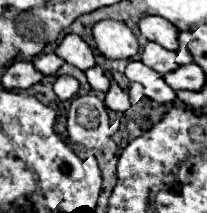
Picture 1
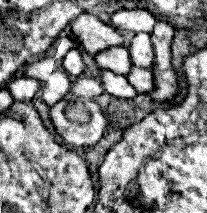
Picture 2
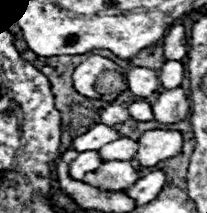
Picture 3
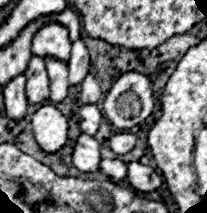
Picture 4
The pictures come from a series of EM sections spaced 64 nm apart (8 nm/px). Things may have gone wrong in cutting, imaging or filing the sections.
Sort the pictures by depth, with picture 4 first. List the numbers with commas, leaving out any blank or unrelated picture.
4, 1, 3, 2

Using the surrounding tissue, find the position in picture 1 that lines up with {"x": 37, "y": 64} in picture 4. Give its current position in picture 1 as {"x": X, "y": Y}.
{"x": 187, "y": 58}

